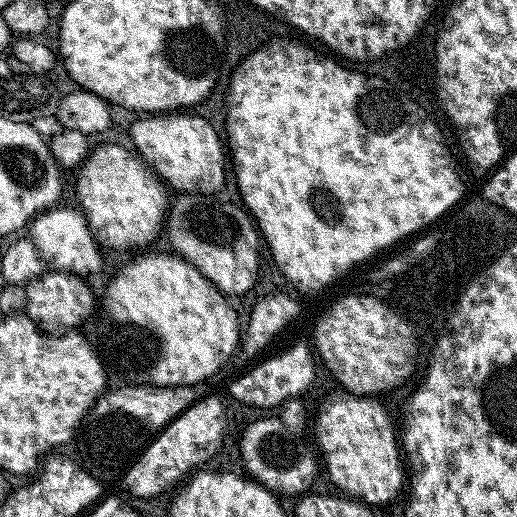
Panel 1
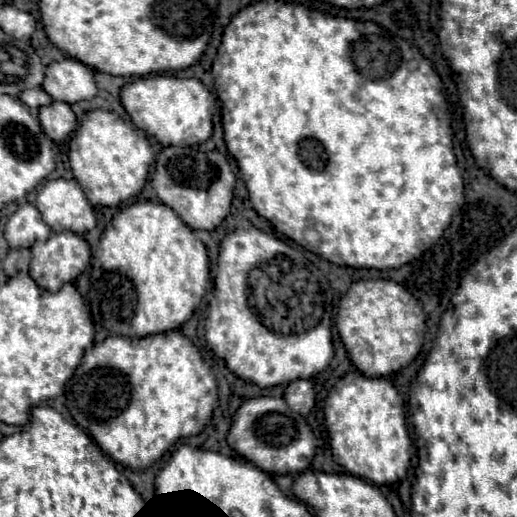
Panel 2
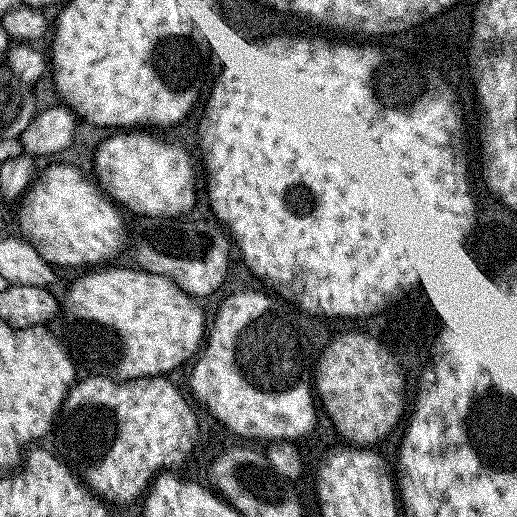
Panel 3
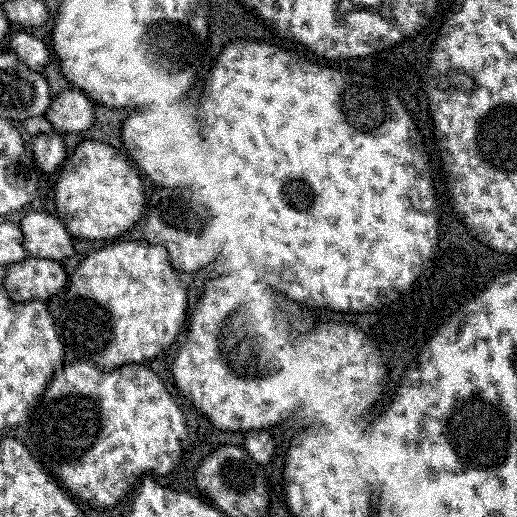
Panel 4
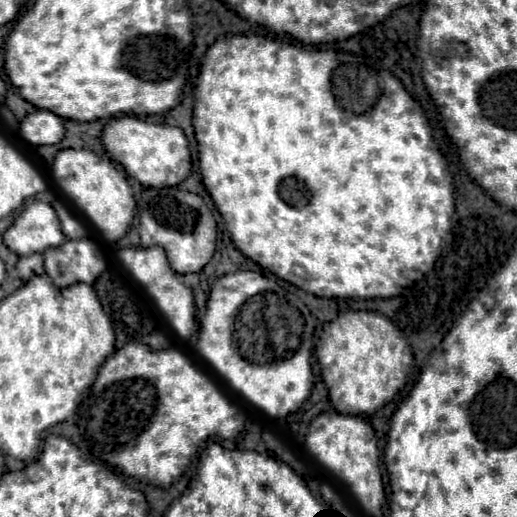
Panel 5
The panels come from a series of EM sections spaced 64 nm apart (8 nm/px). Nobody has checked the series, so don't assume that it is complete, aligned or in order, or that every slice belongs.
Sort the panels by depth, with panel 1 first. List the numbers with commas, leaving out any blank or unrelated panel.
1, 2, 3, 4, 5

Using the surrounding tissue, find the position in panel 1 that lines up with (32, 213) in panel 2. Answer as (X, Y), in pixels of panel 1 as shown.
(28, 248)

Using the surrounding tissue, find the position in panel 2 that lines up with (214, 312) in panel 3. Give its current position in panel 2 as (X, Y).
(216, 251)

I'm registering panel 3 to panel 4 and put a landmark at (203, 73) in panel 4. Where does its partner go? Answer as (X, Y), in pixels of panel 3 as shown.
(204, 94)

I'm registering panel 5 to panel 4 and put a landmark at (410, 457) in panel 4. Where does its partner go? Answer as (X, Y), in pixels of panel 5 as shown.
(431, 441)

